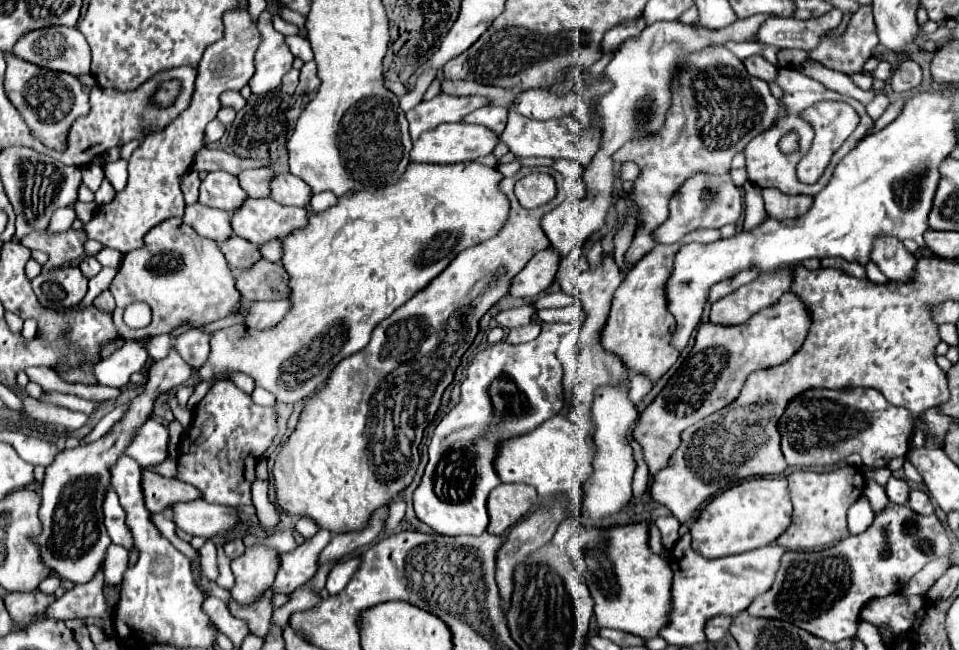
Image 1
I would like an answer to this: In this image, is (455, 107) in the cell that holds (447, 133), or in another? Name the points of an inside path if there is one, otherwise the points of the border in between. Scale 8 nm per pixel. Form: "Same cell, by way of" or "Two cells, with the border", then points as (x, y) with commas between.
Two cells, with the border (412, 141), (418, 140), (421, 134), (441, 124), (463, 121)

